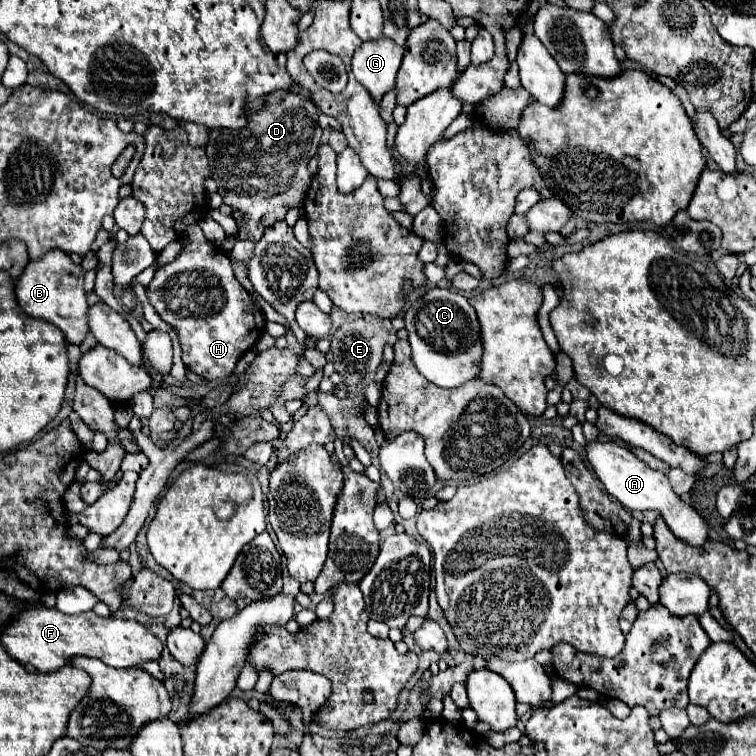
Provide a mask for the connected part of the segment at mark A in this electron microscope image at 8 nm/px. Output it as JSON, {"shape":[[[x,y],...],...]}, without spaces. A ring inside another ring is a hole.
{"shape":[[[587,443],[587,459],[591,467],[595,469],[597,477],[605,485],[607,493],[613,495],[621,505],[625,505],[629,511],[645,511],[655,509],[665,519],[667,527],[673,531],[675,537],[679,537],[685,543],[691,543],[691,547],[701,547],[707,541],[709,525],[701,519],[701,515],[687,505],[669,485],[667,475],[661,471],[649,469],[641,459],[637,459],[627,447],[617,443]]]}

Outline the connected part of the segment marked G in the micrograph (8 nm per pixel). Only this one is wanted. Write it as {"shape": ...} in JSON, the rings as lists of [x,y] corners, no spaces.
{"shape":[[[387,37],[363,43],[353,55],[353,75],[371,93],[375,101],[381,101],[383,93],[393,89],[395,75],[403,59],[403,47],[395,45]]]}

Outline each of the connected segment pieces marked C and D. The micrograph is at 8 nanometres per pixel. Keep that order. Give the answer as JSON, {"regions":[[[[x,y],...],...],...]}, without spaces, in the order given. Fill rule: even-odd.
{"regions":[[[[429,289],[405,311],[405,329],[409,331],[413,365],[429,383],[451,389],[479,377],[483,355],[481,329],[475,309],[459,291]]],[[[289,91],[271,93],[265,101],[265,107],[259,113],[249,115],[245,129],[209,131],[209,143],[205,149],[211,161],[211,177],[219,187],[223,203],[233,207],[233,211],[243,213],[245,219],[245,225],[239,227],[233,241],[223,241],[220,248],[231,259],[237,280],[250,294],[255,293],[255,289],[249,281],[247,267],[231,255],[234,243],[237,239],[259,241],[265,227],[285,219],[287,209],[303,205],[311,185],[311,173],[307,165],[313,159],[319,143],[321,127],[317,123],[315,105],[309,99]]]]}

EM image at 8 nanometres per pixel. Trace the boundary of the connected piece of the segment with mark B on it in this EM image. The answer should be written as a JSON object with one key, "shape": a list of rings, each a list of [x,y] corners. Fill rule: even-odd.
{"shape":[[[53,249],[53,251],[45,253],[41,259],[29,261],[23,275],[17,279],[17,287],[15,287],[15,295],[17,295],[21,309],[35,319],[43,319],[43,321],[57,325],[65,333],[65,337],[71,345],[81,345],[81,341],[89,333],[89,325],[87,325],[89,305],[87,305],[87,295],[83,289],[83,273],[85,273],[85,269],[81,265],[75,265],[67,253]],[[61,273],[75,275],[77,285],[63,287],[59,281]]]}

